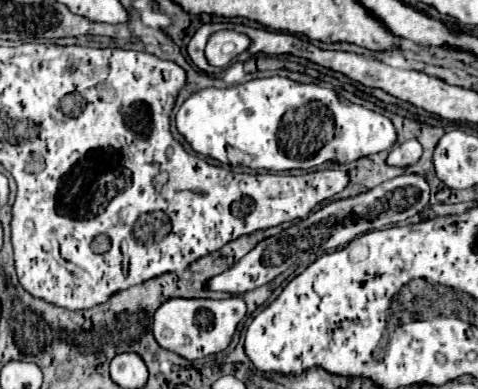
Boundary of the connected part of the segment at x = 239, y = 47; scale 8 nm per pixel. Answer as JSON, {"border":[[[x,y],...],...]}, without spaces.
{"border":[[[225,29],[225,31],[217,31],[209,37],[207,47],[205,47],[205,57],[207,57],[209,65],[227,67],[231,63],[231,59],[245,53],[249,47],[251,47],[251,39],[245,33]]]}

